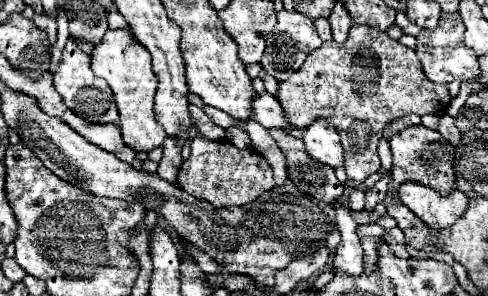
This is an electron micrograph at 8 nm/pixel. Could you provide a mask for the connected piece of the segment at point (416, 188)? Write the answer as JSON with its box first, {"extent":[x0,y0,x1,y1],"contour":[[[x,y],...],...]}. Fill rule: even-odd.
{"extent":[398,182,468,228],"contour":[[[412,182],[402,184],[398,188],[398,198],[420,220],[438,228],[454,224],[456,218],[460,218],[464,208],[468,206],[468,198],[460,190],[452,190],[448,196],[440,196],[440,192]]]}

